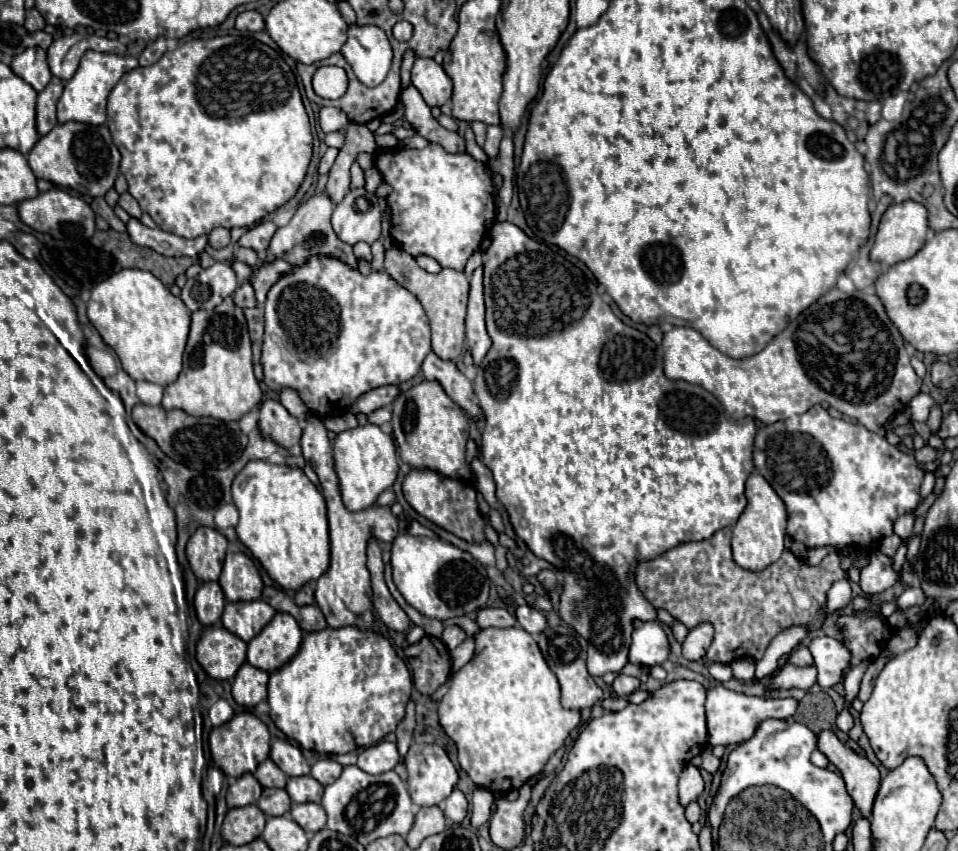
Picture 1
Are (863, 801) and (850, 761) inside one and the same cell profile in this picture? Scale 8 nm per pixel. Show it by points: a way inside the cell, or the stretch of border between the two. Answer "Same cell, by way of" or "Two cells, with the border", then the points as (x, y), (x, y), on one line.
Same cell, by way of (859, 781)

